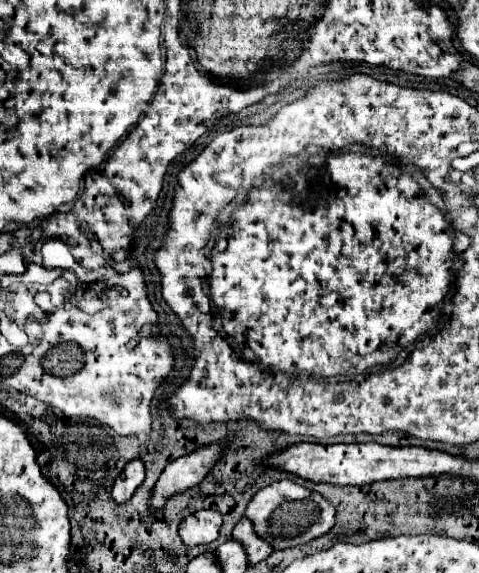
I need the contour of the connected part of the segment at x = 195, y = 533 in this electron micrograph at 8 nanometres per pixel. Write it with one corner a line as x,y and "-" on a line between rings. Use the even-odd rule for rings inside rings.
197,511
181,521
179,535
185,545
207,545
219,537
221,515
217,511

